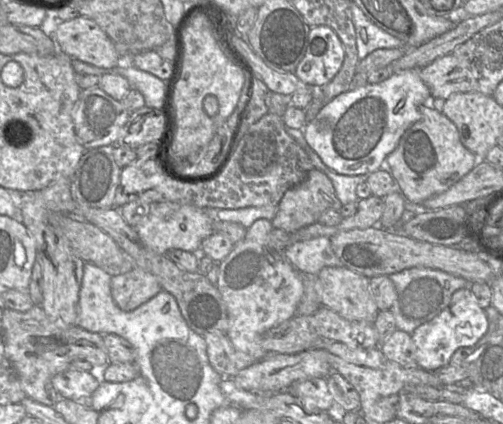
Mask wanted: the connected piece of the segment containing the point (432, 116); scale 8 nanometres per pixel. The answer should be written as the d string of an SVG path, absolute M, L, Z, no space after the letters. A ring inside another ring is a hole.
M421 105L419 111L420 120L406 130L396 149L386 158L397 189L405 200L416 205L448 190L469 173L476 162L476 155L461 143L458 129L451 120L425 105Z

